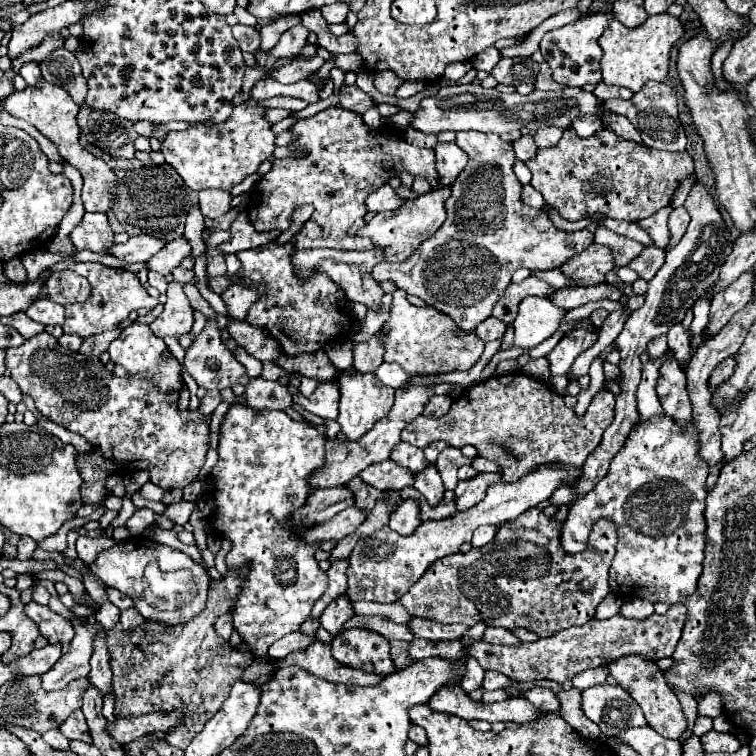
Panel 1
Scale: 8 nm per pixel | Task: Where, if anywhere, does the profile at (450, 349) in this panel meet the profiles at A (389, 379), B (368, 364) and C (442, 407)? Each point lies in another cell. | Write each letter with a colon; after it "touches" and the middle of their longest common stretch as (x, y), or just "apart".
A: touches (400, 366)
B: touches (383, 345)
C: apart

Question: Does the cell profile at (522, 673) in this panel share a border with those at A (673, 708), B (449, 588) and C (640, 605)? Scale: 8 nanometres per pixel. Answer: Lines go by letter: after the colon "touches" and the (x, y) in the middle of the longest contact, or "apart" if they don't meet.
A: touches (632, 654)
B: touches (568, 629)
C: touches (635, 618)

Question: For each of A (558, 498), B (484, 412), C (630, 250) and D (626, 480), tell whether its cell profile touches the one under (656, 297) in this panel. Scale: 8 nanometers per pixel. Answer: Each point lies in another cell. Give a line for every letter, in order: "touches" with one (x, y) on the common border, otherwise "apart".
A: touches (575, 492)
B: touches (603, 432)
C: apart
D: touches (611, 462)

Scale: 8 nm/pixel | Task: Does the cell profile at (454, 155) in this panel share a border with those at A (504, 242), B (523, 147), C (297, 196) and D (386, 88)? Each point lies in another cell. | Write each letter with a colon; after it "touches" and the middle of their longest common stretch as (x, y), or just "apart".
A: touches (466, 161)
B: apart
C: touches (435, 168)
D: apart

